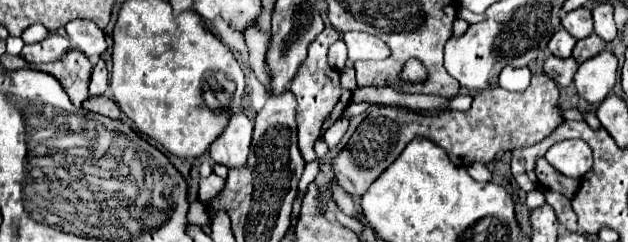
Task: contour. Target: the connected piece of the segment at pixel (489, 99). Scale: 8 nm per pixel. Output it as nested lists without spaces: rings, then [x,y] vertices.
[[[544,73],[532,77],[524,93],[510,93],[500,87],[480,91],[468,111],[446,111],[440,115],[416,115],[396,107],[374,109],[354,131],[344,151],[334,159],[336,181],[350,193],[362,197],[368,185],[402,153],[414,137],[426,137],[442,147],[458,167],[490,163],[498,149],[512,151],[534,145],[554,131],[564,119],[558,115],[558,85]]]

